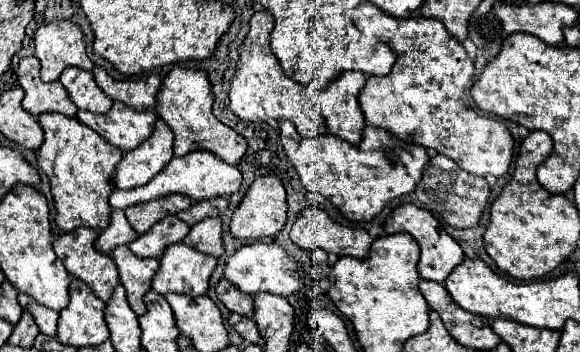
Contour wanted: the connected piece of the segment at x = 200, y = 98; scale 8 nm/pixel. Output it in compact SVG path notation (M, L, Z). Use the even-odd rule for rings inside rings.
M173 67L161 85L155 111L169 125L169 129L175 135L175 141L173 141L175 157L181 157L181 155L197 151L197 149L205 149L205 151L215 153L225 163L239 165L241 157L247 151L247 141L239 133L229 129L227 125L223 125L213 115L211 105L213 105L213 93L211 93L211 83L207 79L207 73L195 71L195 69Z

